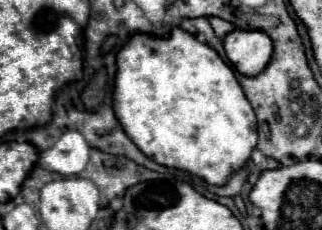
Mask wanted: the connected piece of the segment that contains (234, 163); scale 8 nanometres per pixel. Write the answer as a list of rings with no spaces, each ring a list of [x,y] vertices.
[[[173,28],[169,38],[149,38],[147,34],[139,34],[121,48],[117,54],[113,106],[125,134],[145,156],[153,156],[157,164],[191,172],[215,186],[227,184],[231,174],[247,164],[257,146],[257,118],[233,70],[213,48],[181,28]]]

